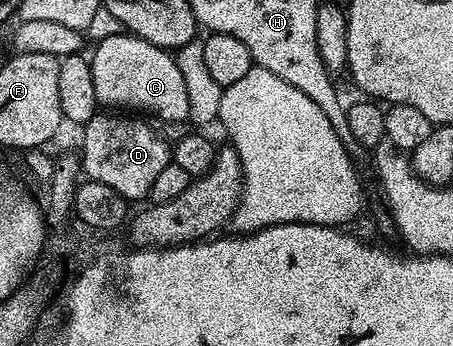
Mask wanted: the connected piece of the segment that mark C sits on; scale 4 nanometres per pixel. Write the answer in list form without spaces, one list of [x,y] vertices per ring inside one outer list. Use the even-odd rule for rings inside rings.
[[[127,32],[97,41],[94,48],[90,69],[99,105],[148,112],[165,123],[181,123],[189,117],[186,84],[175,57],[167,49]]]

